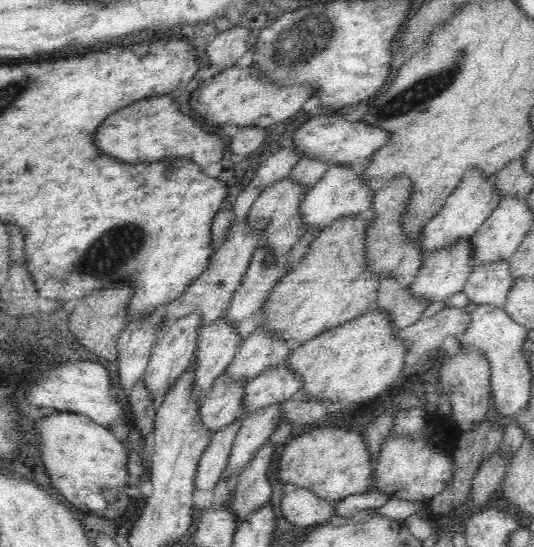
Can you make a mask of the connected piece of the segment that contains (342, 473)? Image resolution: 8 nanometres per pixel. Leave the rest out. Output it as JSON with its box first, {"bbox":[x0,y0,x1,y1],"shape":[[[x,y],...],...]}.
{"bbox":[275,426,372,502],"shape":[[[337,426],[314,427],[308,433],[303,431],[294,434],[288,446],[283,449],[278,462],[279,472],[275,472],[279,482],[283,484],[306,487],[318,497],[334,502],[363,493],[370,486],[372,463],[362,431]]]}

